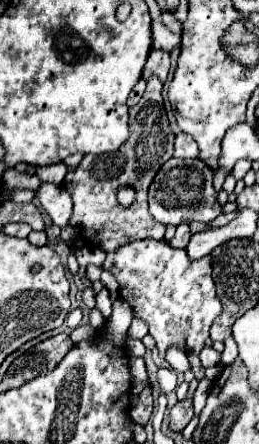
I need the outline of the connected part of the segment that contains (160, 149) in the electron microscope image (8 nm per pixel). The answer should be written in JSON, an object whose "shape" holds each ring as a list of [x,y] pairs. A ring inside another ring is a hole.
{"shape":[[[152,75],[142,99],[130,107],[130,137],[124,145],[104,161],[98,155],[84,155],[82,163],[64,179],[64,189],[74,201],[70,225],[80,229],[86,243],[96,245],[106,253],[136,239],[164,239],[166,227],[150,217],[146,203],[148,187],[160,169],[160,161],[168,161],[174,151],[174,133],[170,131],[160,91],[162,83]],[[124,183],[130,183],[136,189],[136,203],[130,209],[120,207],[116,201],[116,191]]]}

